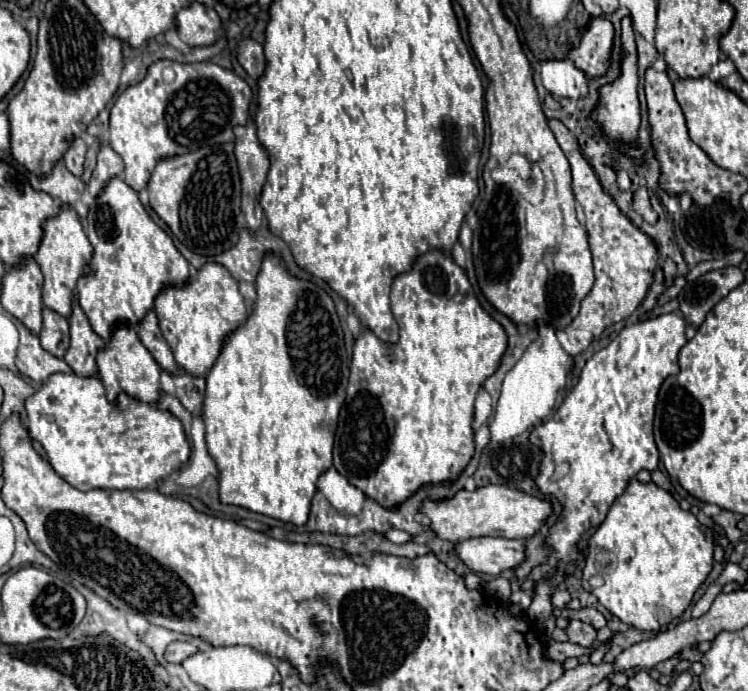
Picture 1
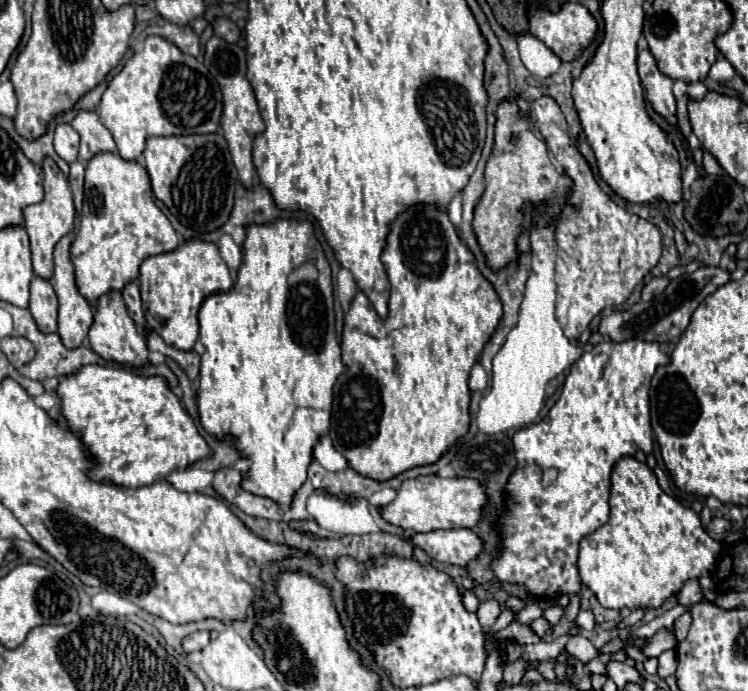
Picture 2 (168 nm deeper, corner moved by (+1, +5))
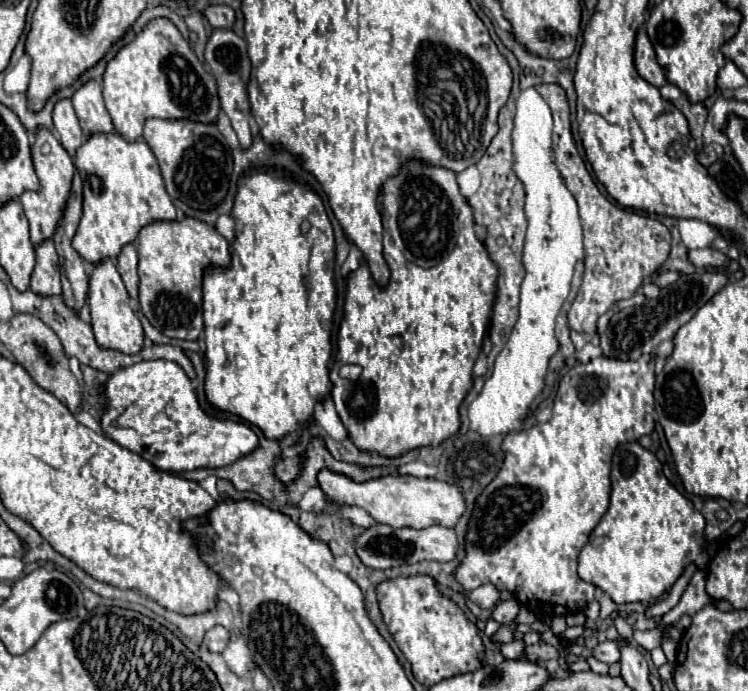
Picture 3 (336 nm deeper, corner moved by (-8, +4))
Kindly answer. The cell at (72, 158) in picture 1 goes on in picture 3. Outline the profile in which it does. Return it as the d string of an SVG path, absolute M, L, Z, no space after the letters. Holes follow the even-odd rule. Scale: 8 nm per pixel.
M59 99L53 107L53 125L57 129L59 141L61 145L67 149L67 153L71 153L71 157L75 155L75 149L79 145L83 145L85 137L83 131L79 127L79 119L73 111L71 99Z

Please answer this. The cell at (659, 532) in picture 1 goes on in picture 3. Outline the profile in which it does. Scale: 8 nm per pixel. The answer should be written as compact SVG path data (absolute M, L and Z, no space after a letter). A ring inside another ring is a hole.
M639 441L621 443L611 459L611 501L607 513L591 531L587 545L579 553L579 577L601 587L615 603L649 601L661 597L677 581L685 565L707 565L709 557L703 553L703 515L685 499L659 469L659 459L653 451L639 445Z

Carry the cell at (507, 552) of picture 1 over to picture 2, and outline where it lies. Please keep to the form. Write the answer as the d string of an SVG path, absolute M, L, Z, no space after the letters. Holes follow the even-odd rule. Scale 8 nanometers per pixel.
M468 528L414 534L412 542L418 544L430 558L462 568L476 560L484 550L482 538Z

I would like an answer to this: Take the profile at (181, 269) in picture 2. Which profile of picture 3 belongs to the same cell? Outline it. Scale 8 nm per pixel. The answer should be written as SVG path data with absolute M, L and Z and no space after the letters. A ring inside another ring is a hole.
M183 217L183 219L175 219L175 221L151 221L149 225L145 225L139 235L137 235L137 257L139 257L139 263L137 263L137 275L139 275L139 303L141 303L141 311L143 315L149 319L149 323L159 329L163 335L171 337L171 339L191 339L191 341L197 341L197 337L201 335L203 331L203 309L201 309L201 281L203 281L203 271L207 265L229 265L231 261L231 255L229 255L229 241L211 225L207 225L205 221L201 219L193 219L193 217Z

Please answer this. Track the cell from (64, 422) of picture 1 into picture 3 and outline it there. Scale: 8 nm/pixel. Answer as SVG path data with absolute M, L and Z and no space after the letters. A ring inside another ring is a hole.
M139 361L117 371L105 385L109 409L101 419L103 431L121 447L147 457L163 471L191 471L199 467L225 467L257 449L259 437L247 425L209 417L197 401L187 373L173 361Z

